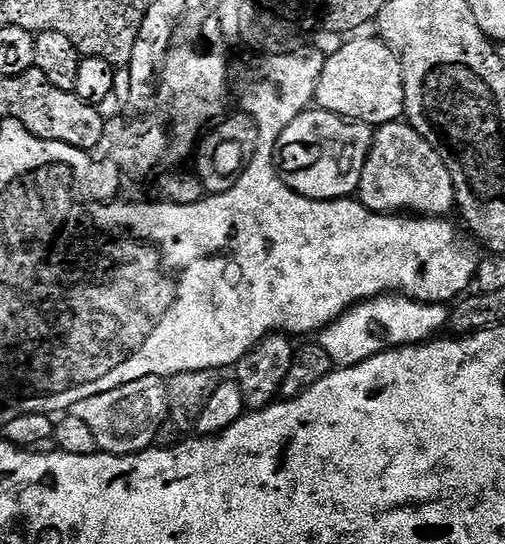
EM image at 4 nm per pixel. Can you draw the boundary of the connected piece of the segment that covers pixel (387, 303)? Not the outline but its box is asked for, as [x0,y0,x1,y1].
[318,293,449,367]

